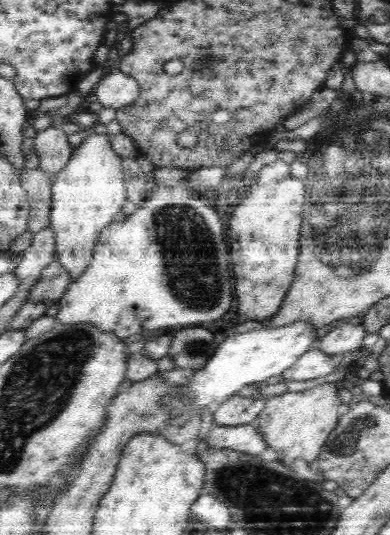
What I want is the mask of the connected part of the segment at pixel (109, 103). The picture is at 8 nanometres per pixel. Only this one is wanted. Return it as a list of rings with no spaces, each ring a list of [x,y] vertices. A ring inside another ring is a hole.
[[[116,66],[103,75],[91,97],[96,98],[103,107],[116,110],[131,105],[140,96],[140,90],[136,79]]]

